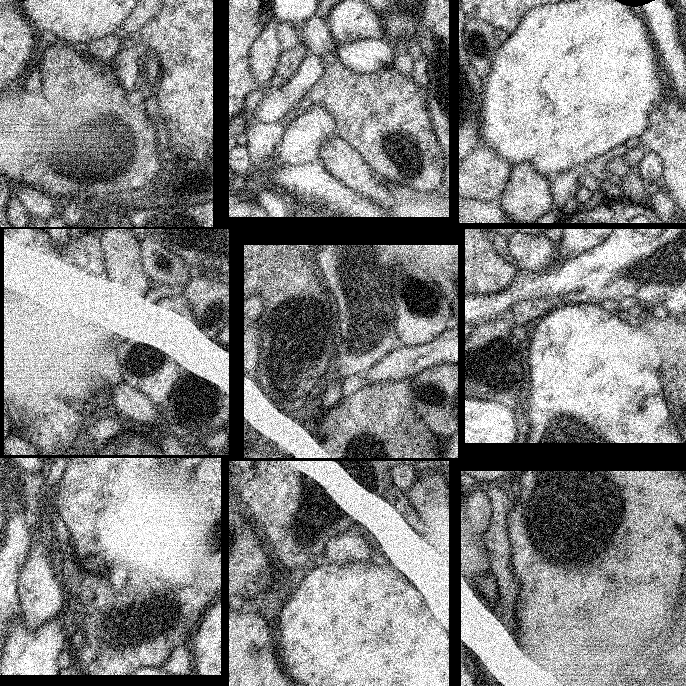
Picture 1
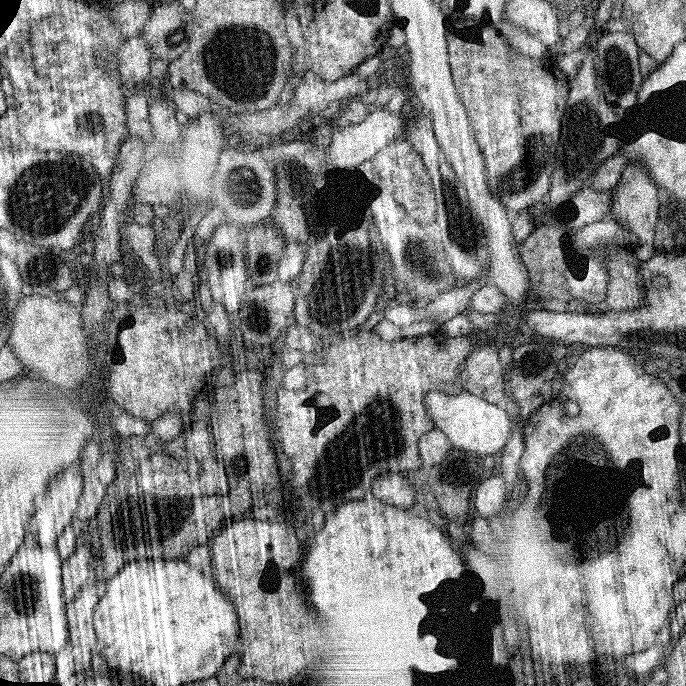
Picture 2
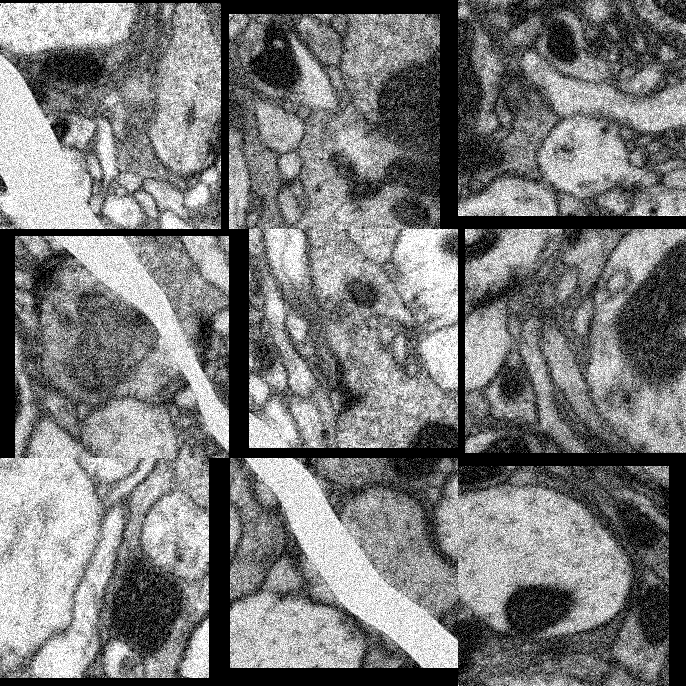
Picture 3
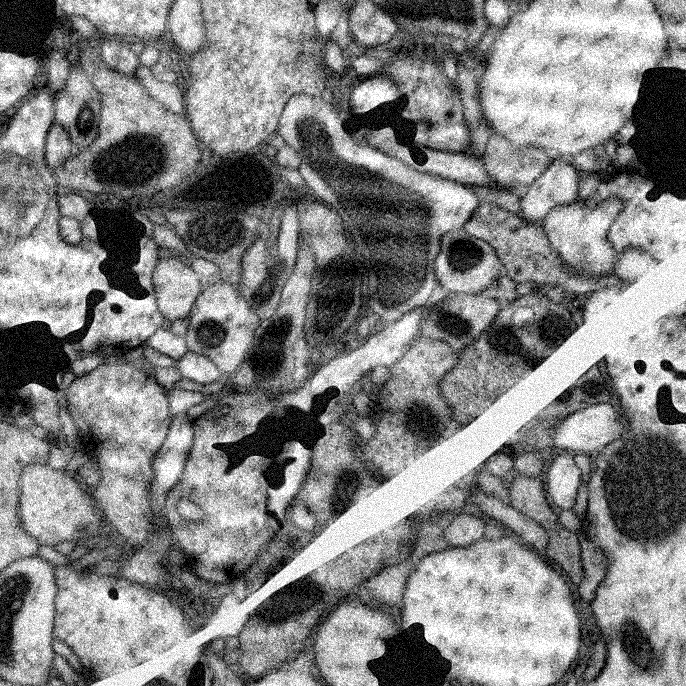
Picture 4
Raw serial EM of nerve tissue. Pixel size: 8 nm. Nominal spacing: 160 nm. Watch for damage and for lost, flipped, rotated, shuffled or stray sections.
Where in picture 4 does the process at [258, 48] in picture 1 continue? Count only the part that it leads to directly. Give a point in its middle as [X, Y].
[399, 216]

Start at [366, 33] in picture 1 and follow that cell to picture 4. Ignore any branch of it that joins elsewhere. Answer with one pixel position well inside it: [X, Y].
[369, 26]

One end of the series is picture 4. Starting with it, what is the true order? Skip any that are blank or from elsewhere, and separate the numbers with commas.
4, 1, 2, 3

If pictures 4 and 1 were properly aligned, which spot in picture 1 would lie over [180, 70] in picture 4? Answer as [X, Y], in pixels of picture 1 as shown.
[138, 75]

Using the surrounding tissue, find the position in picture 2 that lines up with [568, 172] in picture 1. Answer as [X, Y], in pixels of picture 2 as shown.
[660, 214]

